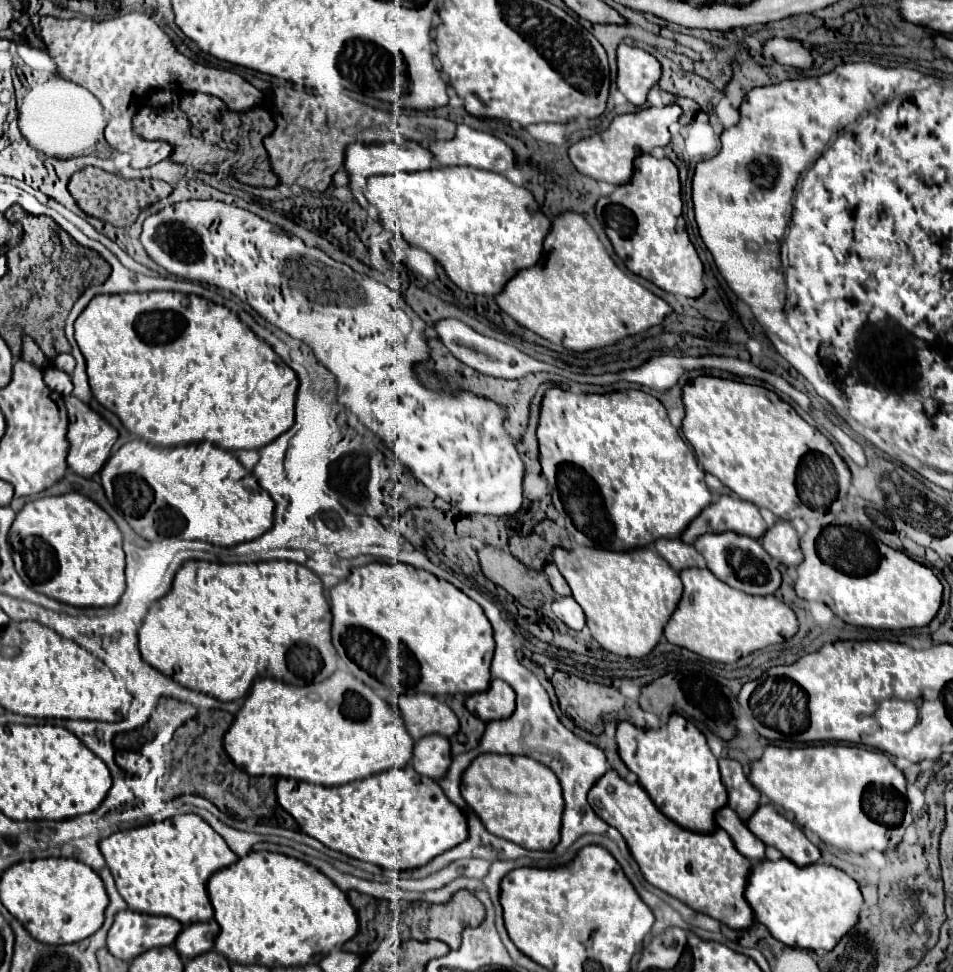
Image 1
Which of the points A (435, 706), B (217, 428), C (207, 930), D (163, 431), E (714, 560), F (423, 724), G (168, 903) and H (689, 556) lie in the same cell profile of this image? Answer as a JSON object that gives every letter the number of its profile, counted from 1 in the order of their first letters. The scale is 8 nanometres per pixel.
{"A":1,"B":2,"C":3,"D":2,"E":4,"F":1,"G":5,"H":6}

